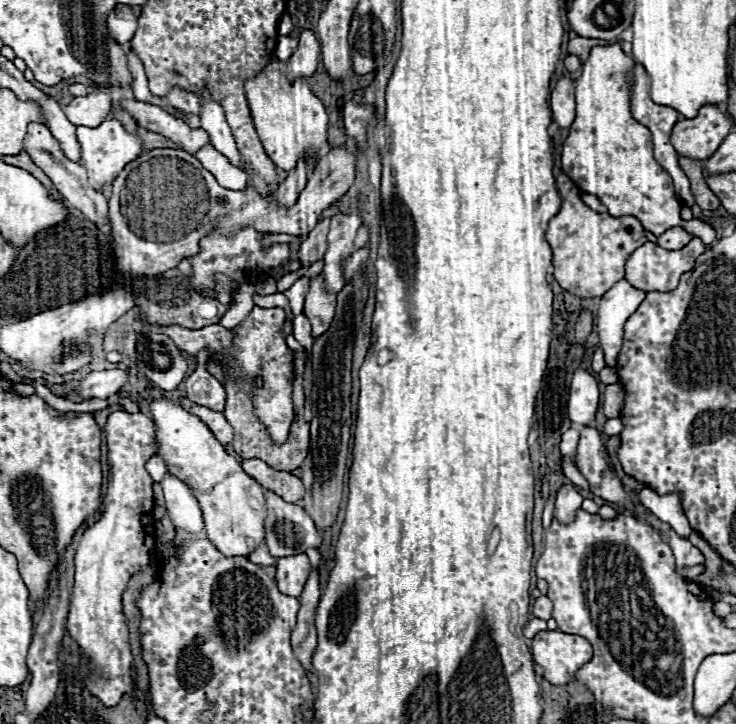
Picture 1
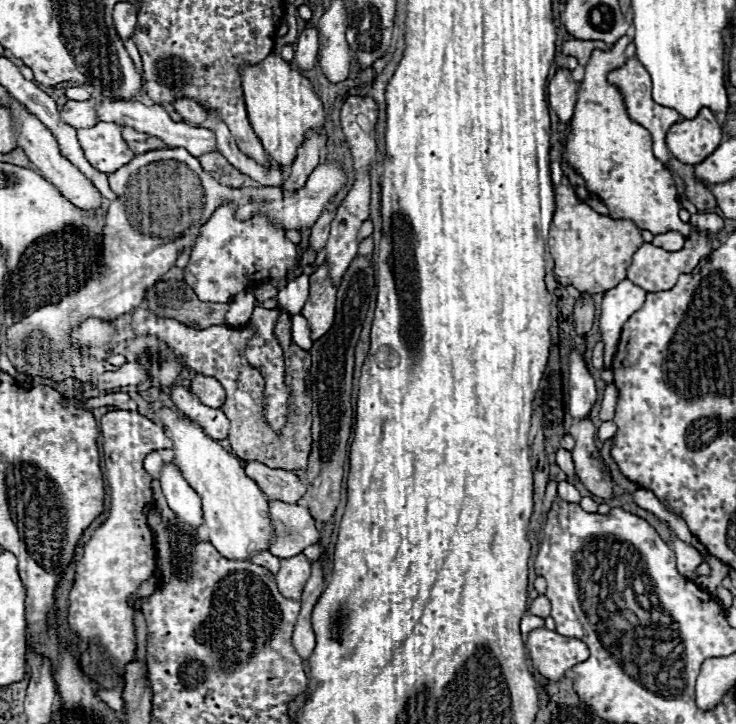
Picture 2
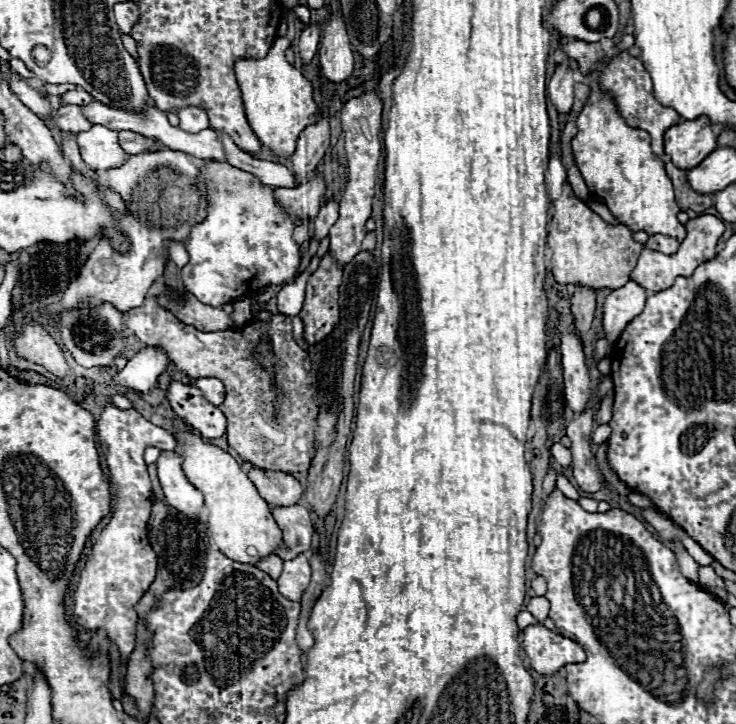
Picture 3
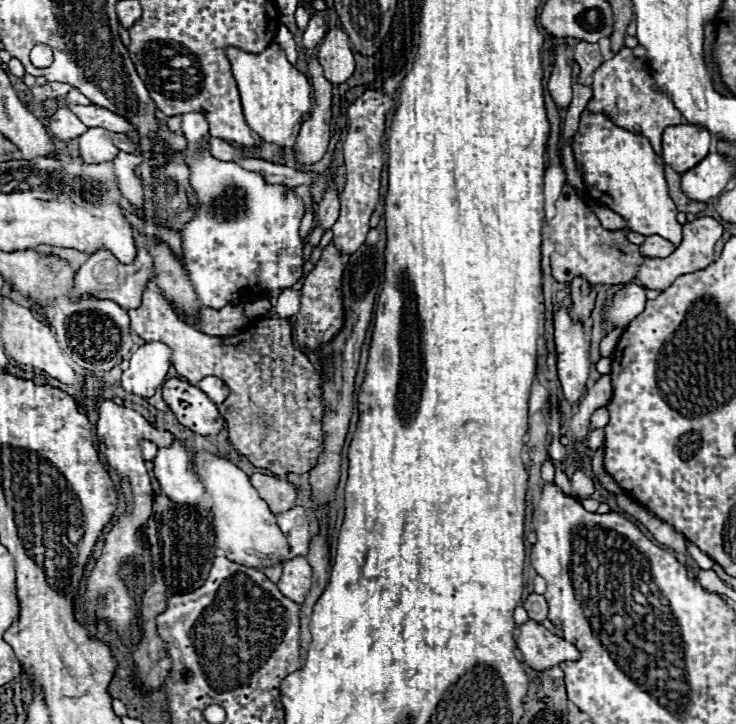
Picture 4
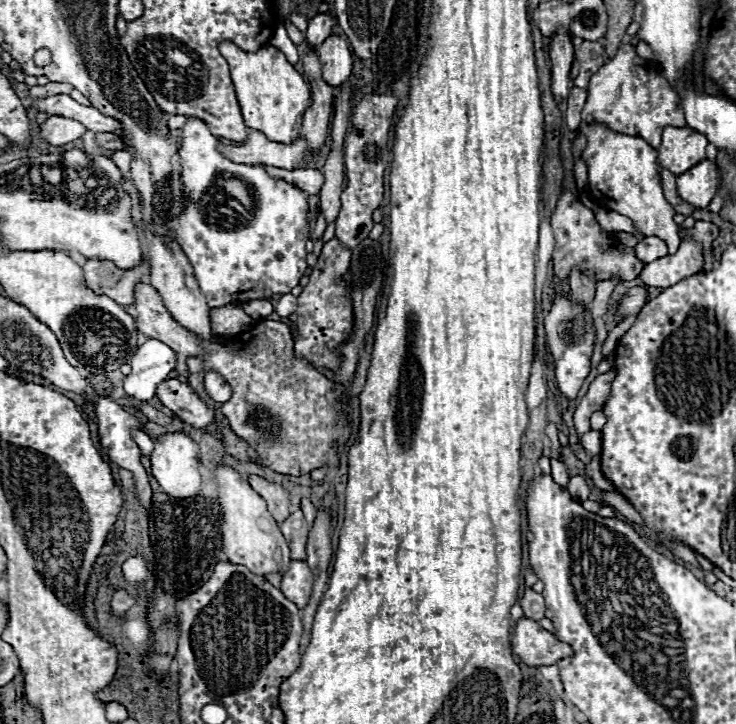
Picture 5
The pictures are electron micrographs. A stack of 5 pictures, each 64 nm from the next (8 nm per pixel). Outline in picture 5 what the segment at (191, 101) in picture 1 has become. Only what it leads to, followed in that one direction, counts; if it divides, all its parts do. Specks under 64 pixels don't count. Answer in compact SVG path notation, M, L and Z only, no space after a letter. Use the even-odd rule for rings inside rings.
M190 116L182 126L182 144L180 144L180 160L182 160L182 180L184 180L184 214L172 222L172 228L178 232L178 244L182 246L186 258L194 268L194 276L198 286L206 298L210 308L222 308L226 304L242 304L250 300L268 300L272 294L286 294L294 286L298 286L300 278L306 270L306 240L310 226L306 224L308 200L302 196L298 188L284 180L276 180L268 176L258 166L234 164L226 160L216 150L218 140L210 134L204 120ZM226 180L240 180L250 188L252 208L244 214L244 208L228 196L222 188Z

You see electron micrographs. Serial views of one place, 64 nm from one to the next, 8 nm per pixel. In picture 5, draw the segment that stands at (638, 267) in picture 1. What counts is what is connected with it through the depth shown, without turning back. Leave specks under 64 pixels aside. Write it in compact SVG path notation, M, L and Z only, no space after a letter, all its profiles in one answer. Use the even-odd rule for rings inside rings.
M696 220L692 228L686 230L686 238L682 240L680 248L676 254L668 254L664 258L658 258L654 262L644 264L644 270L640 272L640 278L646 286L658 286L658 288L668 288L672 284L676 284L678 280L692 276L696 272L700 272L704 268L704 252L712 248L712 242L718 238L718 226L712 222L704 222L704 220Z

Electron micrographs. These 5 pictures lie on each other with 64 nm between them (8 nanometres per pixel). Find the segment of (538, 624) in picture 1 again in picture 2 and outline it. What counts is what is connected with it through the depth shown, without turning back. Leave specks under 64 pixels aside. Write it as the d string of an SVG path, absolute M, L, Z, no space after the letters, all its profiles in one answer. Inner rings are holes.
M524 614L524 618L520 620L520 628L522 628L522 636L526 638L534 628L542 628L544 626L544 620L538 618L538 616L532 616L532 614Z

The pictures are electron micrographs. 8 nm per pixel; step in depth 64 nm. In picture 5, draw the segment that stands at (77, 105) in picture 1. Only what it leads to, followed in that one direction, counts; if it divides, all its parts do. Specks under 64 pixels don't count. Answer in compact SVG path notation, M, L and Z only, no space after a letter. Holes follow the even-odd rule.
M50 116L46 122L40 124L40 134L48 144L64 146L68 142L74 142L86 132L78 120L66 118L66 116Z

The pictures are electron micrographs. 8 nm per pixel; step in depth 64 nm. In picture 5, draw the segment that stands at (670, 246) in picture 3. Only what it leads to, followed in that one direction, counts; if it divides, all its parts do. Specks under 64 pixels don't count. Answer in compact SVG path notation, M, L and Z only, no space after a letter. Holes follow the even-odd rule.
M648 236L644 238L642 242L636 244L636 256L642 260L642 262L650 262L650 260L656 260L658 256L666 256L668 254L668 248L666 248L666 242L660 240L658 236Z

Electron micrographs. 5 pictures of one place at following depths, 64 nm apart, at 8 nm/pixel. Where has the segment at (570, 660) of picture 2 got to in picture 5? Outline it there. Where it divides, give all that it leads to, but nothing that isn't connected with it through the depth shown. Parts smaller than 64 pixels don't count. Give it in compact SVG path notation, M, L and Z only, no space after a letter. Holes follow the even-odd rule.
M530 618L516 622L512 650L528 666L552 666L566 656L574 656L574 650L568 644L562 644L554 634Z

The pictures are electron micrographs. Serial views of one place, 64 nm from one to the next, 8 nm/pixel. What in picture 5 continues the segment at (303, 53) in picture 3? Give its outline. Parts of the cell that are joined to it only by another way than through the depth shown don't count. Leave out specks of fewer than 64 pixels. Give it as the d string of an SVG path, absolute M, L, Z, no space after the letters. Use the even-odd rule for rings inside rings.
M318 14L308 22L308 32L306 32L306 42L314 48L320 46L330 34L332 34L334 20L328 14Z

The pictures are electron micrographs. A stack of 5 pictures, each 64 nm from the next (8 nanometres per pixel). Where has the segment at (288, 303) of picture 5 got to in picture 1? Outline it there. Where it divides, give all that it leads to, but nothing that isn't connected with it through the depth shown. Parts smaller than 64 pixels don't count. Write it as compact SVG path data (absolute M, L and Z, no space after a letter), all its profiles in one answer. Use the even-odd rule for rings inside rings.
M302 276L302 278L298 278L286 292L286 298L290 300L290 308L292 308L292 312L294 314L302 314L302 310L304 310L304 302L305 297L308 293L308 280Z

